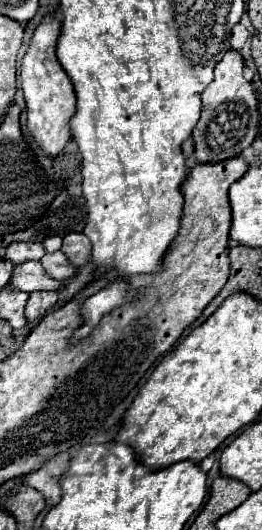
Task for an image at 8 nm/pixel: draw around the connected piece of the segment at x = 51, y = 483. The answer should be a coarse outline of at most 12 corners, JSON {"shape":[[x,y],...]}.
{"shape":[[58,453],[40,469],[22,475],[28,487],[60,501],[58,477],[66,471],[70,453]]}

